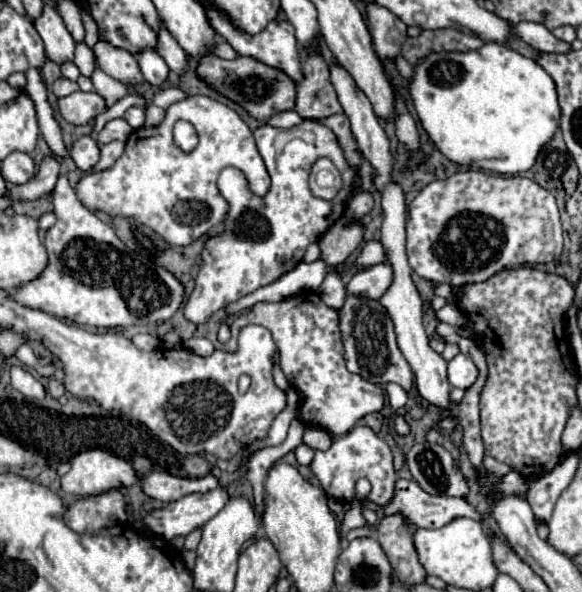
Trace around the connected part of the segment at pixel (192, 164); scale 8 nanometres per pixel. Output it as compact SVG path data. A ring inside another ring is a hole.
M195 95L173 103L161 125L135 129L117 163L103 173L85 175L75 191L79 201L93 213L103 211L109 217L133 217L141 225L157 231L167 243L185 247L225 223L229 203L225 203L217 189L217 177L223 167L245 171L249 189L255 195L267 195L271 179L251 129L227 105ZM181 119L189 121L199 135L199 145L191 153L183 153L173 143L173 125Z

